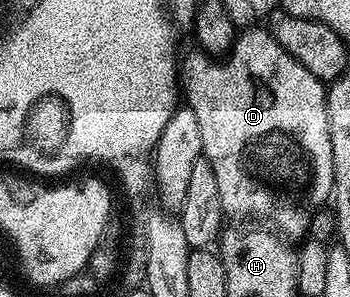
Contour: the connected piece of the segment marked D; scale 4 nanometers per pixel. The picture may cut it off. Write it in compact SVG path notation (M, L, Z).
M256 25L251 29L244 29L236 36L236 42L232 44L232 50L223 56L219 61L209 57L199 49L193 49L188 56L182 59L182 95L187 106L194 109L194 114L198 117L198 125L202 132L203 158L210 161L210 166L214 169L214 177L218 177L218 201L222 201L222 209L225 216L232 215L265 215L269 219L271 226L275 228L281 236L292 241L300 241L308 235L308 227L312 224L312 216L325 206L324 202L332 199L332 182L334 181L334 157L332 156L332 146L330 145L330 121L328 120L328 92L326 84L306 65L294 61L278 41L263 26Z

